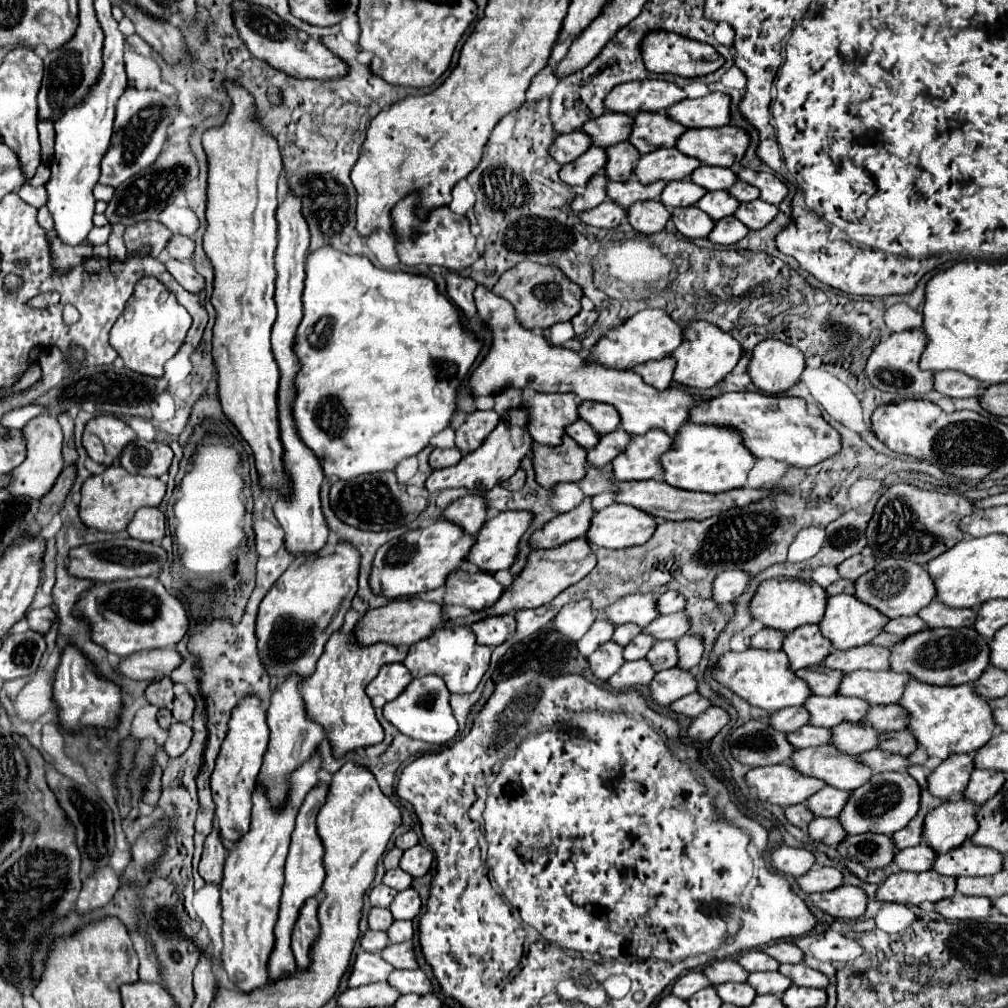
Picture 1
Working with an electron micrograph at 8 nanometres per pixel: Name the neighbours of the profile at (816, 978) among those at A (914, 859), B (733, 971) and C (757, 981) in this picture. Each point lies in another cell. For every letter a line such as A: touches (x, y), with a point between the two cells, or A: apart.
A: apart
B: apart
C: touches (785, 976)

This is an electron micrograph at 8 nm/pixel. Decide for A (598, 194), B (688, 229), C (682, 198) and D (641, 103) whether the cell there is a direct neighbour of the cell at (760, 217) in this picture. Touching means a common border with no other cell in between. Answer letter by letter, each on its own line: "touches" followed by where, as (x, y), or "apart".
A: apart
B: apart
C: apart
D: apart

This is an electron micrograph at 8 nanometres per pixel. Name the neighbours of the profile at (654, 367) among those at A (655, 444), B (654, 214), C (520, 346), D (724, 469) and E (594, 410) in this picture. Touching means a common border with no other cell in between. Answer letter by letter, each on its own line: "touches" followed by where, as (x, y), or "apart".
A: apart
B: apart
C: touches (647, 383)
D: apart
E: apart

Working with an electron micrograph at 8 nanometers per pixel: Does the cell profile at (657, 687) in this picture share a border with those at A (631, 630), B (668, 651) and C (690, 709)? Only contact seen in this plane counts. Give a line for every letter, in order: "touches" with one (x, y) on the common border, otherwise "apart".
A: apart
B: touches (665, 669)
C: touches (681, 697)

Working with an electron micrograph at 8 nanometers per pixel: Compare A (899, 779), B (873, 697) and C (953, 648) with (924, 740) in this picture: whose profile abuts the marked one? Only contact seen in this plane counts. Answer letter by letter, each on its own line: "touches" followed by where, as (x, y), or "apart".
A: apart
B: touches (904, 690)
C: touches (939, 685)

